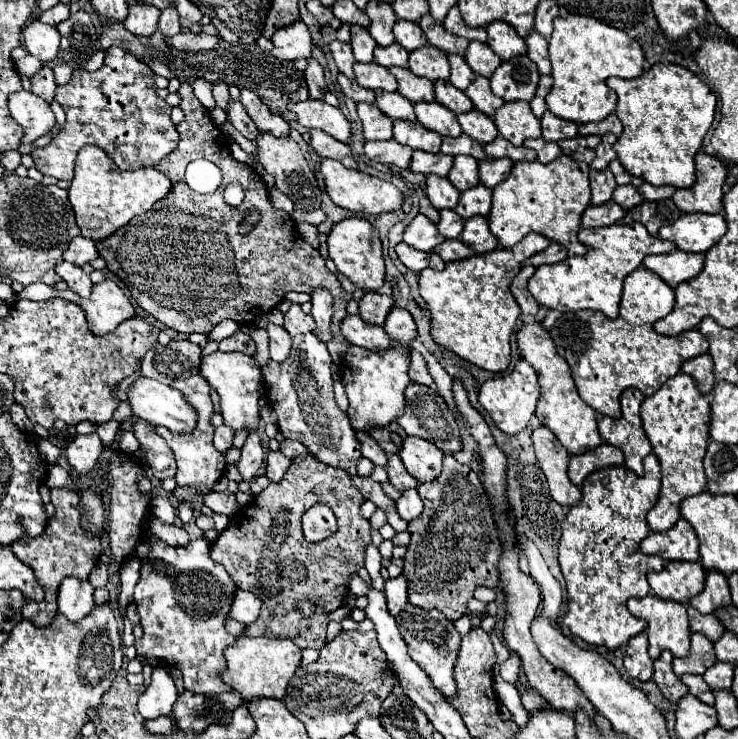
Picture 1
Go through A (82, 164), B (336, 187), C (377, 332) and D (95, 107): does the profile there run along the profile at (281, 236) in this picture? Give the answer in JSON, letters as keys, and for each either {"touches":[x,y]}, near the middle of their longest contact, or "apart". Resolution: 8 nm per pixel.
{"A":{"touches":[149,209]},"B":"apart","C":{"touches":[341,331]},"D":{"touches":[173,149]}}

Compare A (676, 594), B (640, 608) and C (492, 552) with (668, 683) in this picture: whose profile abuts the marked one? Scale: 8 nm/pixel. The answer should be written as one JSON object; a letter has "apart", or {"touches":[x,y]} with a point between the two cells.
{"A":"apart","B":{"touches":[663,651]},"C":"apart"}

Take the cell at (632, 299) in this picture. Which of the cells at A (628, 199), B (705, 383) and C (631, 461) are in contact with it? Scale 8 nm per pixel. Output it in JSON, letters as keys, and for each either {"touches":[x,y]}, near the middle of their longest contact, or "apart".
{"A":"apart","B":{"touches":[690,359]},"C":{"touches":[619,402]}}

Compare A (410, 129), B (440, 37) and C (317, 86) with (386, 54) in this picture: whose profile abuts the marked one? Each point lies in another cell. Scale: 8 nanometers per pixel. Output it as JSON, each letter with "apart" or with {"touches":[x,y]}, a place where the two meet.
{"A":"apart","B":"apart","C":"apart"}

